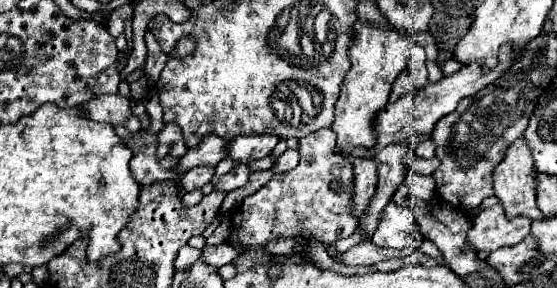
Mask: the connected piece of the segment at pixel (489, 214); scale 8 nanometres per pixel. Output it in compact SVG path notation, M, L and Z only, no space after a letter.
M491 206L487 210L481 210L475 218L471 228L467 230L467 242L477 250L493 252L503 246L515 246L519 244L531 228L529 218L513 218L507 220L503 208Z

